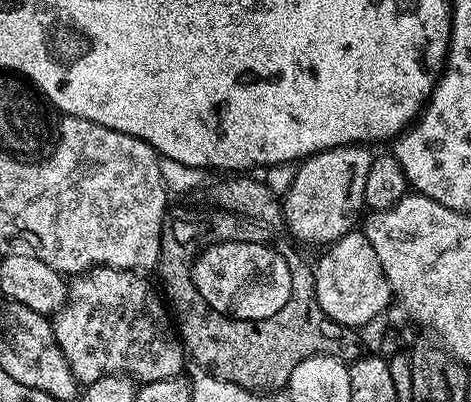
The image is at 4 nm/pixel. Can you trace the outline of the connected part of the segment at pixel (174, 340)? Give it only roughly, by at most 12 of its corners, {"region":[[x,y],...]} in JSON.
{"region":[[136,270],[67,283],[52,327],[77,383],[181,377],[184,344]]}

